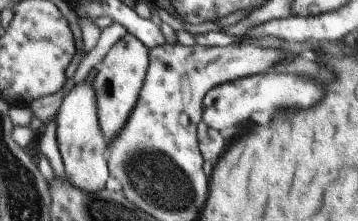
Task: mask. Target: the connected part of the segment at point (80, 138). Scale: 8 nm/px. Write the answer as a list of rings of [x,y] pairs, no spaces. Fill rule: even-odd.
[[[85,80],[75,85],[65,98],[62,108],[58,113],[57,125],[57,139],[65,163],[67,178],[71,178],[74,184],[90,192],[97,193],[99,190],[104,190],[107,187],[107,181],[111,179],[110,157],[108,153],[110,141],[100,120],[100,97],[98,96],[95,80]]]

